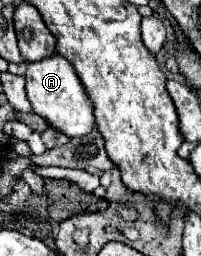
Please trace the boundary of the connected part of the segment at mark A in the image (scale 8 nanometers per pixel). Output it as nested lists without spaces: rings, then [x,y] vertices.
[[[55,53],[51,57],[45,57],[43,61],[27,63],[25,79],[27,79],[27,99],[31,101],[33,111],[41,115],[51,127],[55,127],[57,131],[69,137],[77,137],[93,131],[95,127],[93,103],[85,93],[75,69],[65,57]]]

